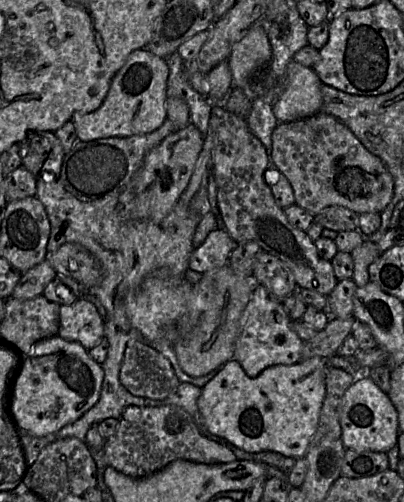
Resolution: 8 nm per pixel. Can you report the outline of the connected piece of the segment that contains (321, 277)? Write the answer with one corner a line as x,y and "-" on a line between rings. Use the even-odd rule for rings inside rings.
213,106
208,131
214,141
213,174
223,228
235,243
254,241
261,250
284,262
299,287
326,296
330,294
338,282
331,261
319,256
315,243
308,234
294,227
287,219
284,209
276,203
264,179
270,155
250,131
247,119
240,118
223,107

